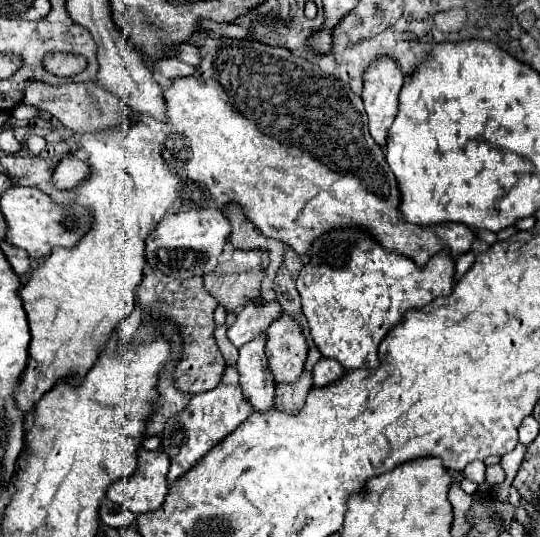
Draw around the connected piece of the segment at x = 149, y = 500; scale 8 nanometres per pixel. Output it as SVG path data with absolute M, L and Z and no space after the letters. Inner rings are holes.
M139 449L139 469L135 475L123 481L115 481L107 489L107 497L123 507L127 507L133 513L149 513L157 511L161 503L165 501L165 495L169 491L167 485L167 471L169 471L169 455L165 451L149 451L149 449Z

